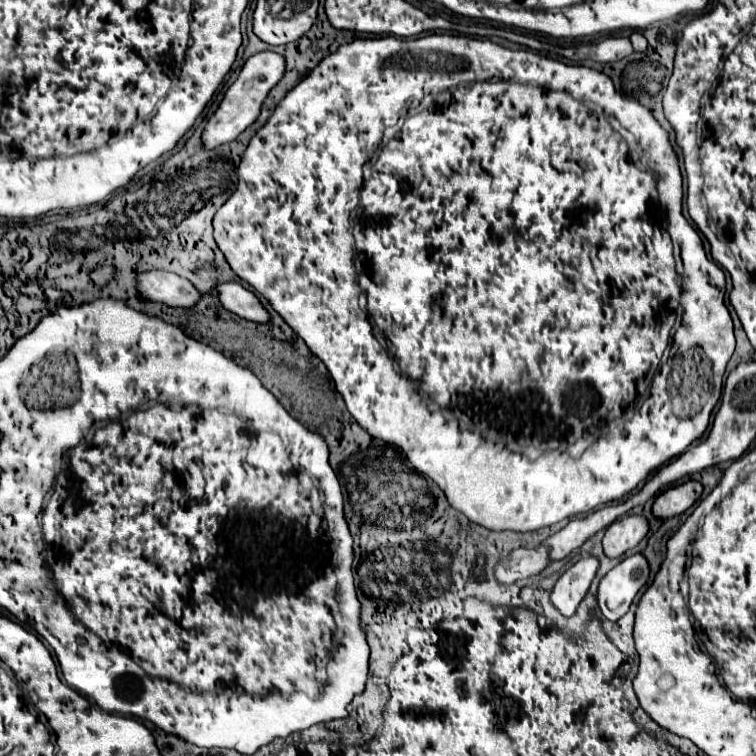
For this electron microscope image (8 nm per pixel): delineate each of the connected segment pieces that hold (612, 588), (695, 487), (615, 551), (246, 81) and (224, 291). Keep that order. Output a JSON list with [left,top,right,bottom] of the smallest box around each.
[[597,554,651,622],[653,480,703,518],[603,516,649,558],[203,50,285,148],[217,282,271,324]]

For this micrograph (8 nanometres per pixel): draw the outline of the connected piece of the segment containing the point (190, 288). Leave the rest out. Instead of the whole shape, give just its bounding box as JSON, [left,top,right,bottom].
[139,270,201,308]

